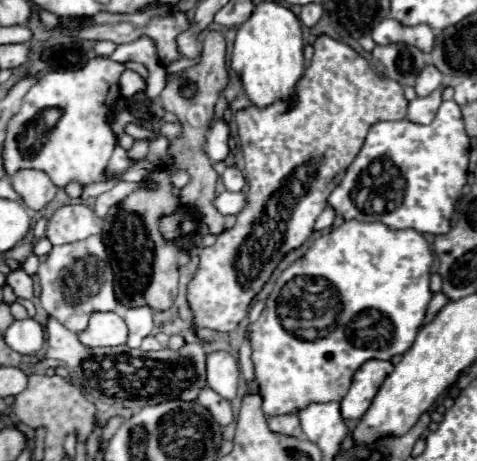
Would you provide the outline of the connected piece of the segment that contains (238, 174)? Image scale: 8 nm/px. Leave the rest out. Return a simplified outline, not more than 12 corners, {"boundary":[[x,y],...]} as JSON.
{"boundary":[[236,165],[224,171],[226,191],[242,191],[246,183]]}

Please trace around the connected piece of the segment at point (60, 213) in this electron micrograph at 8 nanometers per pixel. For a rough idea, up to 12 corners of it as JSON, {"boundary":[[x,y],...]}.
{"boundary":[[64,205],[48,221],[52,245],[82,241],[102,231],[86,205]]}

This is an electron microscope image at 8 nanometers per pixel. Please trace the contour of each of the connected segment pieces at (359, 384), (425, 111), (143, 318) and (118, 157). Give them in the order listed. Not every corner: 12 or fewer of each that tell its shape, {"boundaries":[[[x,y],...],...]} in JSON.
{"boundaries":[[[370,359],[352,381],[340,409],[360,419],[382,381],[394,371],[390,361]],[[442,93],[416,97],[406,119],[420,125],[432,123]],[[128,307],[128,347],[140,347],[154,329],[152,307]],[[116,147],[106,167],[108,173],[120,173],[132,167],[124,147]]]}

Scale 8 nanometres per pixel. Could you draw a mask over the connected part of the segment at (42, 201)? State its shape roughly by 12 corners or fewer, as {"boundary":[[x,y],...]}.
{"boundary":[[18,171],[12,187],[30,211],[58,191],[44,171]]}

